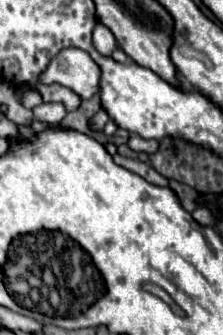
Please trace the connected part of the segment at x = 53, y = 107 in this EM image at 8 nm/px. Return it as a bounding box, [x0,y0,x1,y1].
[32,103,66,127]

